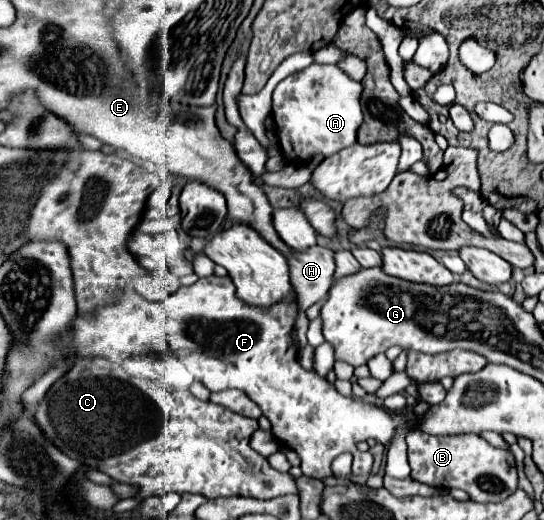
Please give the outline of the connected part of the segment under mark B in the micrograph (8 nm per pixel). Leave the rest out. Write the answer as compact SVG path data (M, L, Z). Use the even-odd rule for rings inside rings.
M413 431L407 435L407 447L411 477L415 481L443 489L463 489L477 503L503 501L517 489L517 469L511 451L493 447L475 433L435 437L423 431Z

